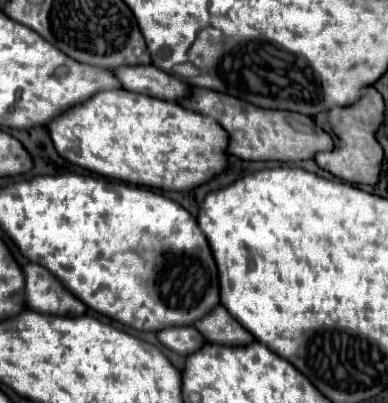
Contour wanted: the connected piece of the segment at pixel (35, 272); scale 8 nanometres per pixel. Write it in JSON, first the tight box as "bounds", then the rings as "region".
{"bounds":[25,264,87,316],"region":[[[27,264],[25,272],[25,302],[35,312],[47,312],[55,316],[83,316],[87,306],[73,296],[47,268],[39,264]]]}

